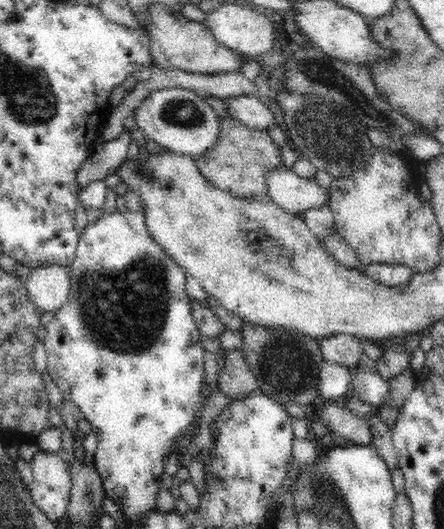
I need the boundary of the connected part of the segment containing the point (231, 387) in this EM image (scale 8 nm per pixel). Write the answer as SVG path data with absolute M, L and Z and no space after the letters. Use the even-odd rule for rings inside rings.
M242 348L225 352L222 357L225 366L218 373L220 392L232 400L241 400L260 391L257 377L253 374Z

